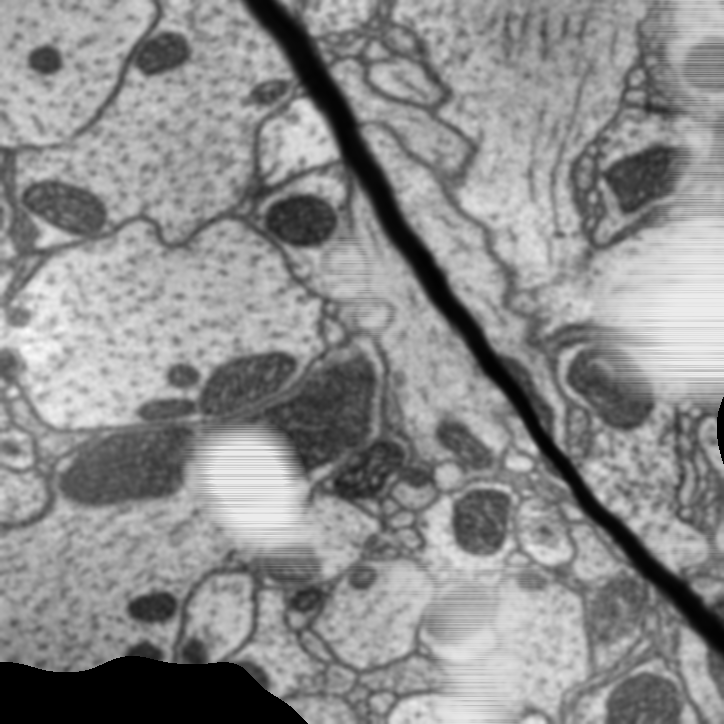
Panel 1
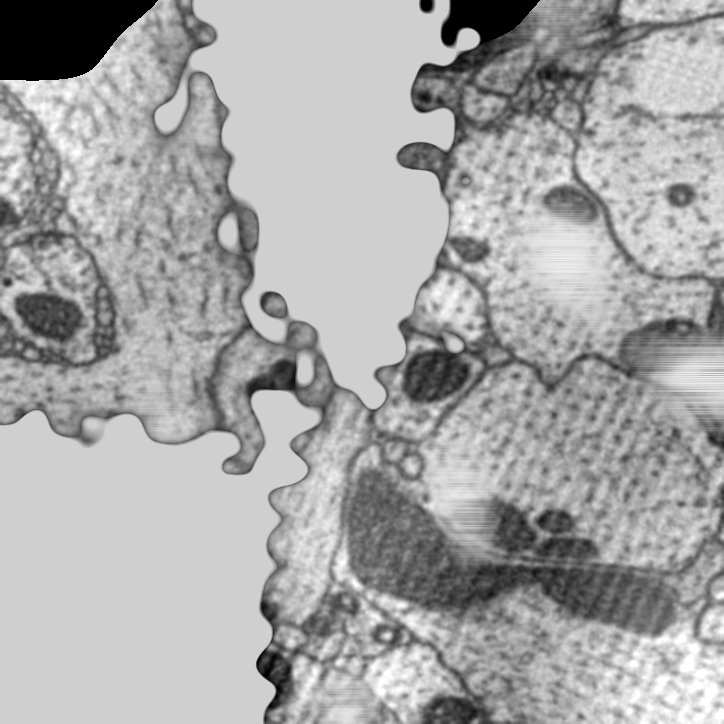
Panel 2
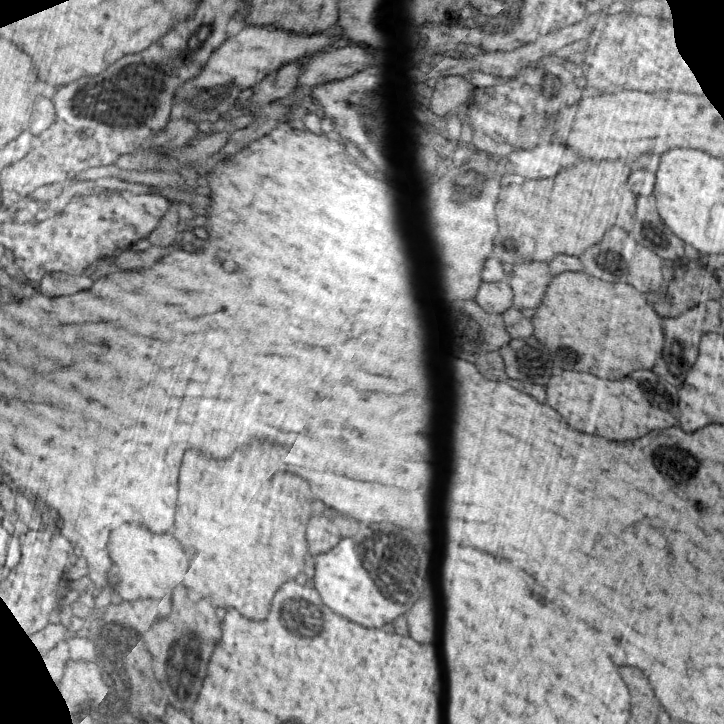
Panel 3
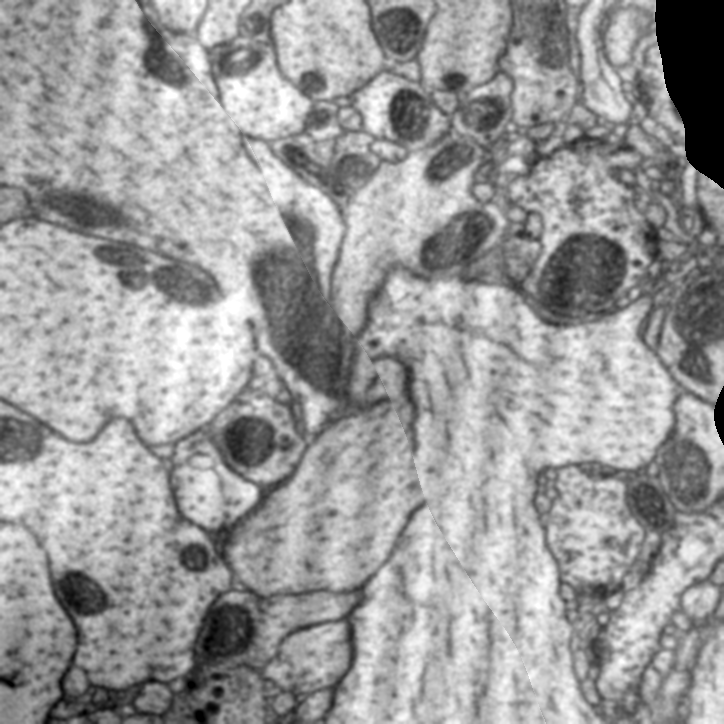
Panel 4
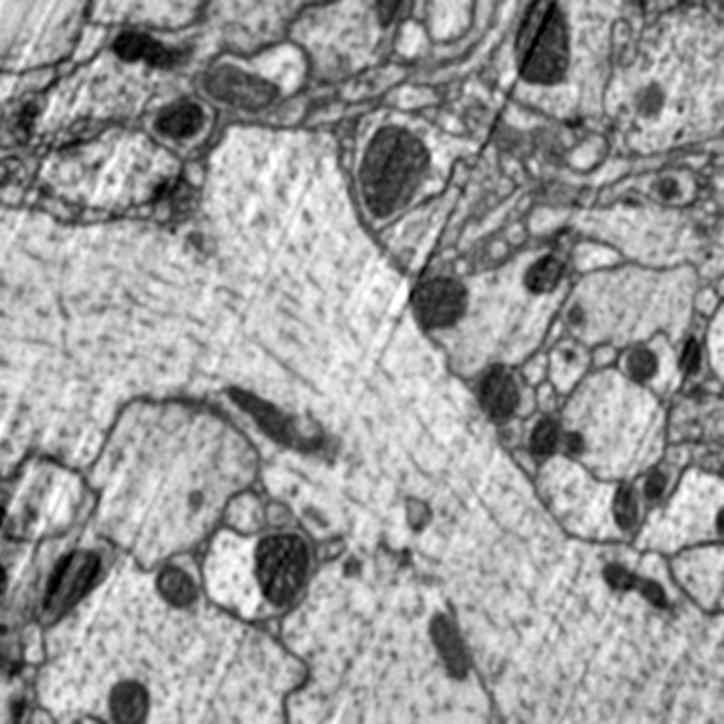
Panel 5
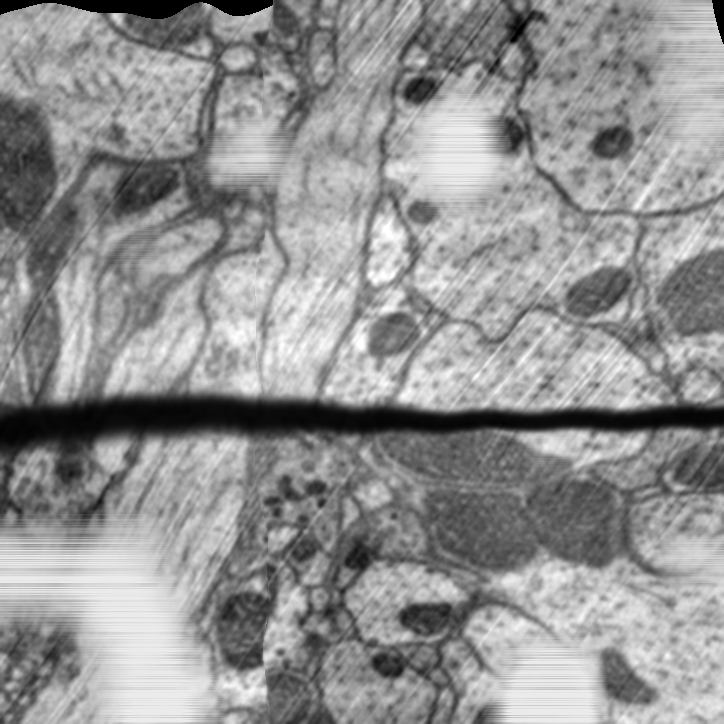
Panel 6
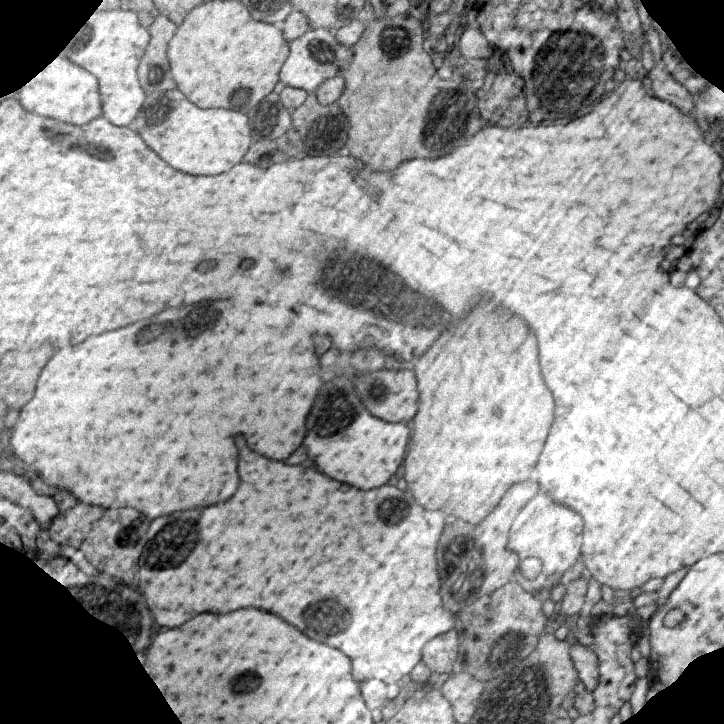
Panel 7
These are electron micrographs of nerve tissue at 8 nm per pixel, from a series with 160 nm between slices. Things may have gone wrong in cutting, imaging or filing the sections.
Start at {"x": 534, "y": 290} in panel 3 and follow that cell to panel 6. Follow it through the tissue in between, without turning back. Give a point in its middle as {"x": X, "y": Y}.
{"x": 257, "y": 642}

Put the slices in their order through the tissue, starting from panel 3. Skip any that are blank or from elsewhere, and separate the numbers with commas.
3, 5, 7, 4, 2, 1, 6

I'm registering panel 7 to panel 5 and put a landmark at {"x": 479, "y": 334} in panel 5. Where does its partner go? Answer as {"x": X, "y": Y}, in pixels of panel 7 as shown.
{"x": 381, "y": 111}

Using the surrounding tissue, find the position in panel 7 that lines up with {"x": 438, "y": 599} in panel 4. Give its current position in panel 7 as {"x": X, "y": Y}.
{"x": 617, "y": 403}

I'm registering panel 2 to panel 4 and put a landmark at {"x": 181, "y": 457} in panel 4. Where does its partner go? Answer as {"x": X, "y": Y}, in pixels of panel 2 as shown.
{"x": 494, "y": 354}

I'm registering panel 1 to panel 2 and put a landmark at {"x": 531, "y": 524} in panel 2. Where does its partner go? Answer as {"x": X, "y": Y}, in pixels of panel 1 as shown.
{"x": 199, "y": 382}

